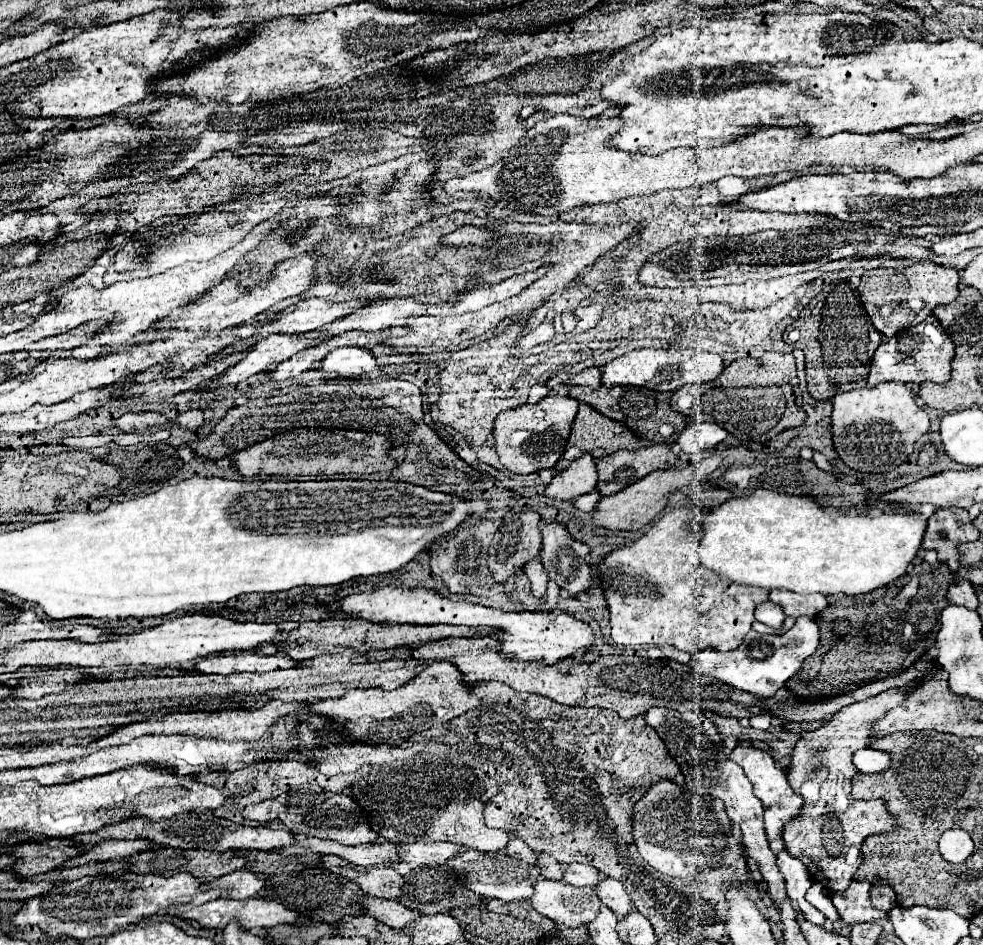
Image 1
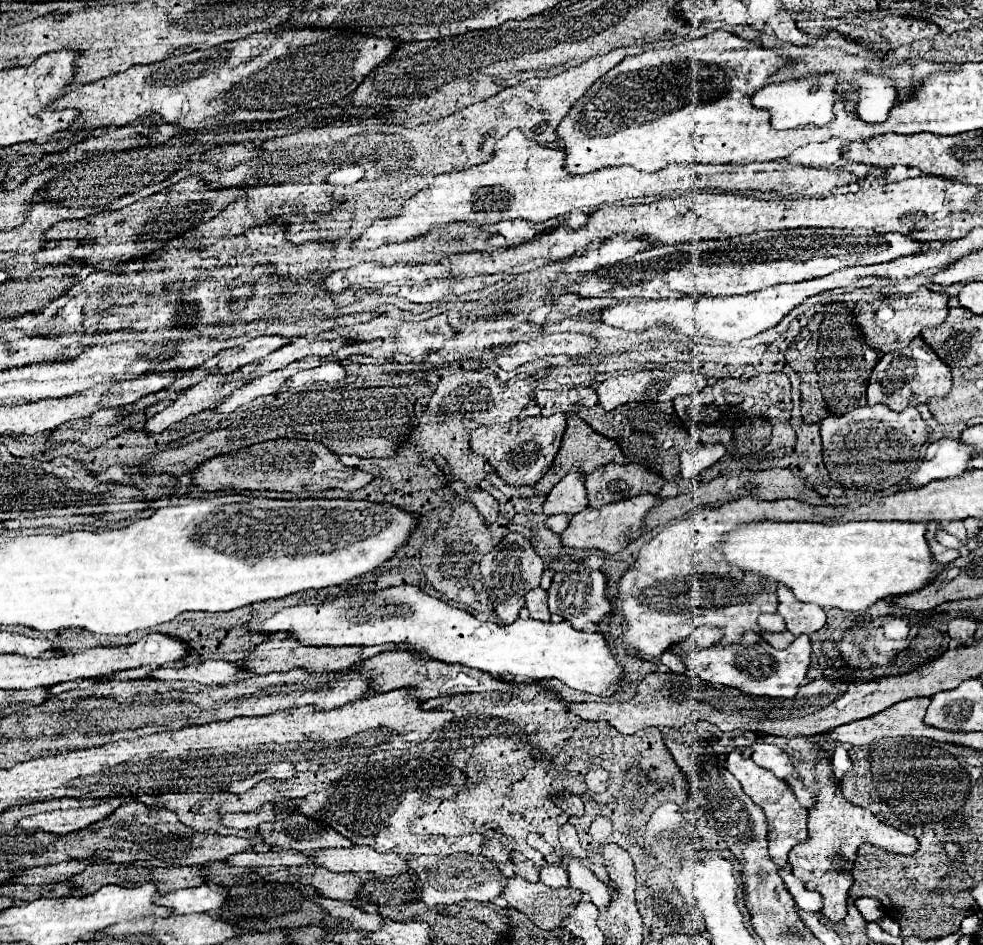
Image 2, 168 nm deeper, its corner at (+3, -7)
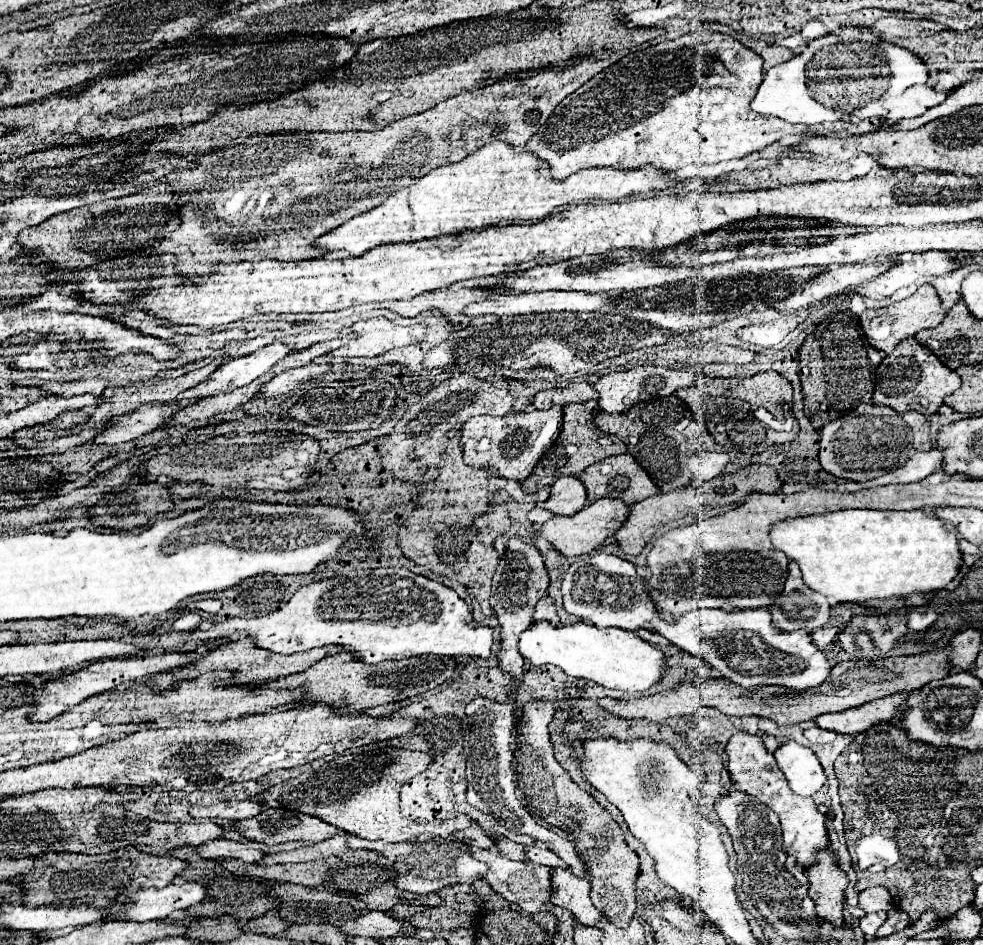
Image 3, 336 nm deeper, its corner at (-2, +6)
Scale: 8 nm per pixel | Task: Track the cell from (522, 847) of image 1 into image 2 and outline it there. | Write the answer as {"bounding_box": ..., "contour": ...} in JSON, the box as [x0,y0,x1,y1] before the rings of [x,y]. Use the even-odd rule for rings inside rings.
{"bounding_box":[483,840,509,864],"contour":[[[487,840],[485,846],[483,846],[483,854],[485,854],[489,860],[497,862],[497,864],[509,862],[509,854],[505,852],[505,848],[503,848],[503,844],[501,844],[499,840]]]}

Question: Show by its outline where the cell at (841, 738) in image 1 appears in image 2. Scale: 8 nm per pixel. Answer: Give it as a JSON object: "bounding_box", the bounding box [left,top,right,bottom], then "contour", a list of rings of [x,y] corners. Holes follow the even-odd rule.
{"bounding_box":[789,734,919,922],"contour":[[[815,734],[809,738],[813,748],[819,752],[819,760],[815,762],[815,776],[817,776],[817,794],[815,794],[815,806],[809,808],[809,836],[801,844],[795,844],[789,854],[789,864],[793,868],[793,874],[805,884],[807,890],[817,890],[823,896],[823,908],[821,914],[829,918],[831,922],[839,922],[847,914],[847,892],[853,886],[851,868],[857,856],[857,848],[865,842],[879,846],[889,852],[897,854],[915,854],[919,848],[919,842],[915,836],[901,832],[899,828],[893,828],[869,810],[863,810],[861,806],[855,806],[847,802],[839,790],[839,780],[833,774],[831,754],[835,750],[835,742],[831,734]]]}

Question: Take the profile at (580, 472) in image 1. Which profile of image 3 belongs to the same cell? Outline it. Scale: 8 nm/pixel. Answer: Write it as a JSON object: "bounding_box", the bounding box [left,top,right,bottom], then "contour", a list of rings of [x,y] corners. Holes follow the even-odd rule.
{"bounding_box":[544,477,586,515],"contour":[[[560,477],[544,503],[544,509],[554,515],[574,515],[586,505],[586,489],[578,477]]]}

